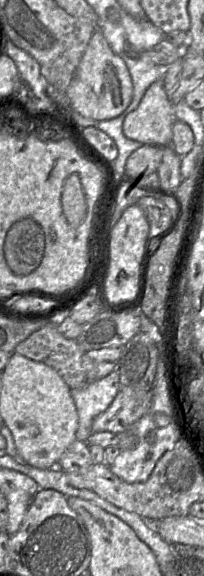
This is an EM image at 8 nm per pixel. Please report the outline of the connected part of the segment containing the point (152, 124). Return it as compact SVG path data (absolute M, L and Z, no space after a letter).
M163 77L146 90L139 106L123 122L124 135L142 145L171 146L174 105L163 87Z

